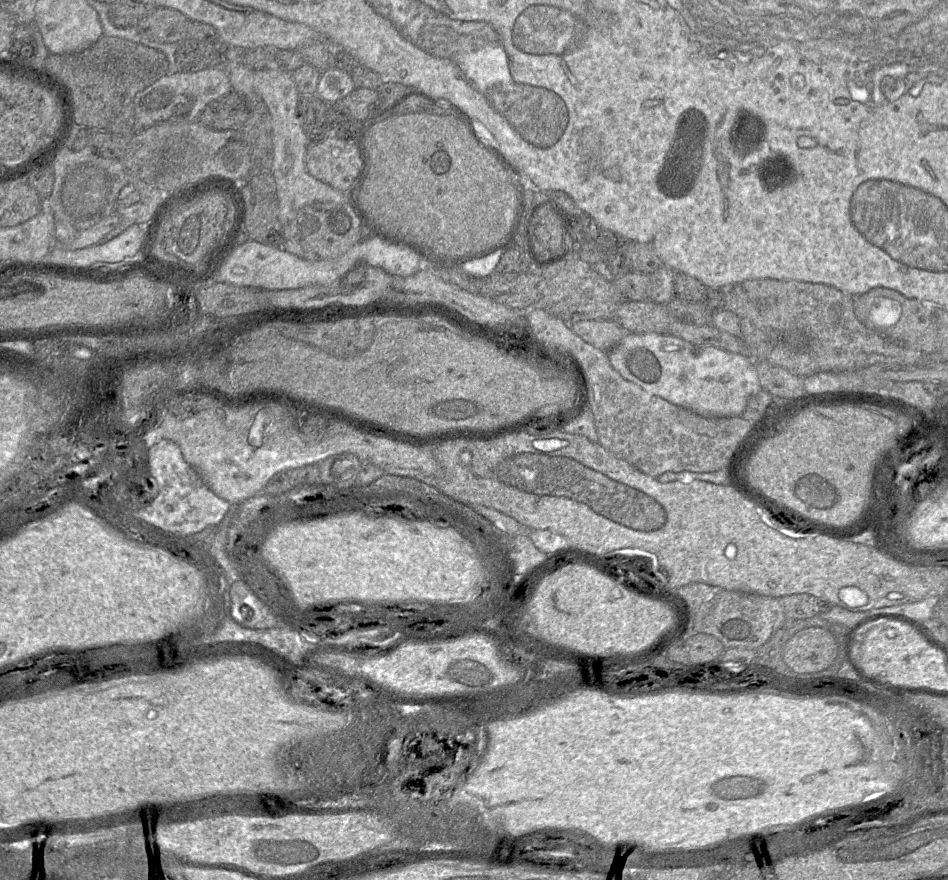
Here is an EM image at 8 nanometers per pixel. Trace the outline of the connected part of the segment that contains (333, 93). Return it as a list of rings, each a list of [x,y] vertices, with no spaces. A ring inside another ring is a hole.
[[[338,68],[322,71],[316,95],[327,103],[341,101],[355,89],[351,74]]]

